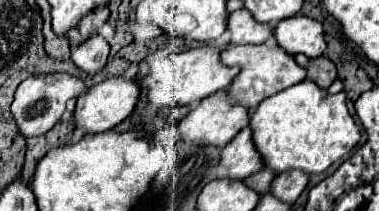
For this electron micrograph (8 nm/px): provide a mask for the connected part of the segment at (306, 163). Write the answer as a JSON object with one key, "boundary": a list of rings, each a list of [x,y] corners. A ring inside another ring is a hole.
{"boundary":[[[303,80],[263,100],[251,114],[253,144],[263,158],[265,168],[281,174],[285,170],[303,170],[321,174],[333,162],[349,154],[361,140],[362,129],[355,124],[347,108],[345,92],[329,94],[317,88],[315,82]]]}

